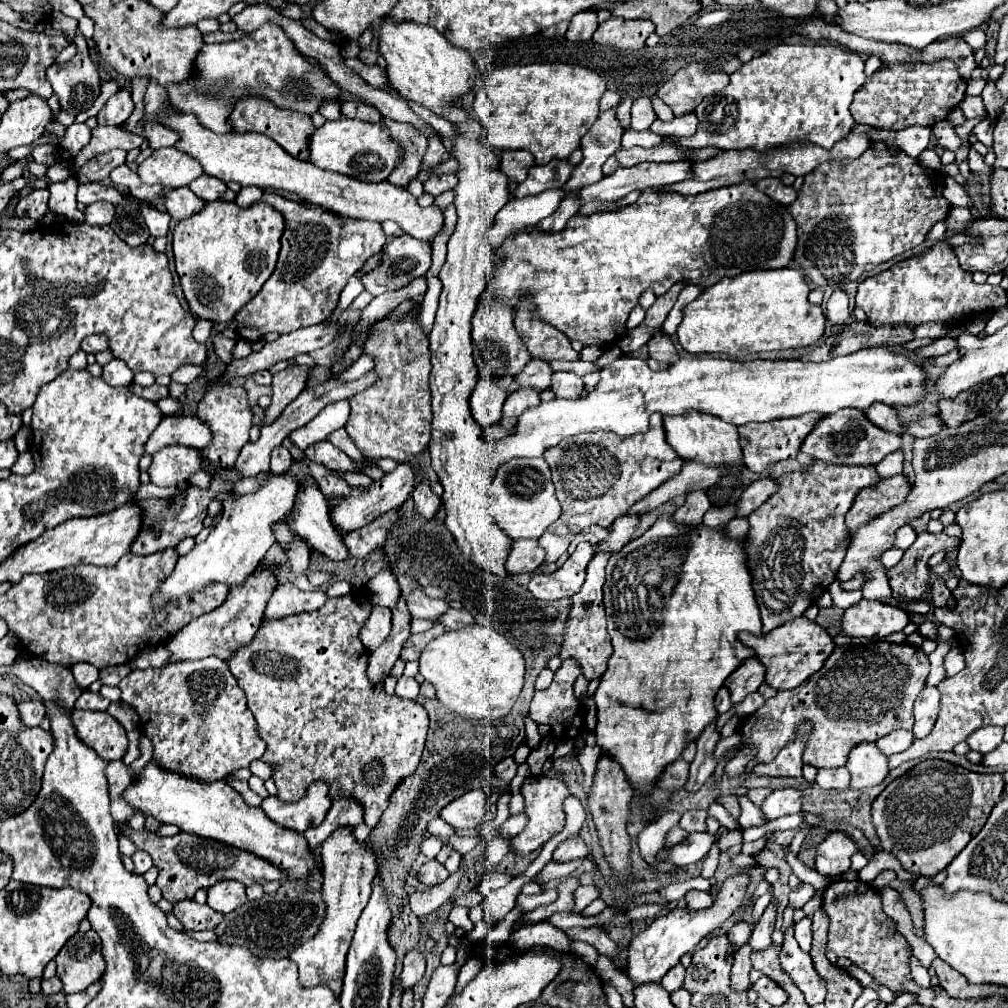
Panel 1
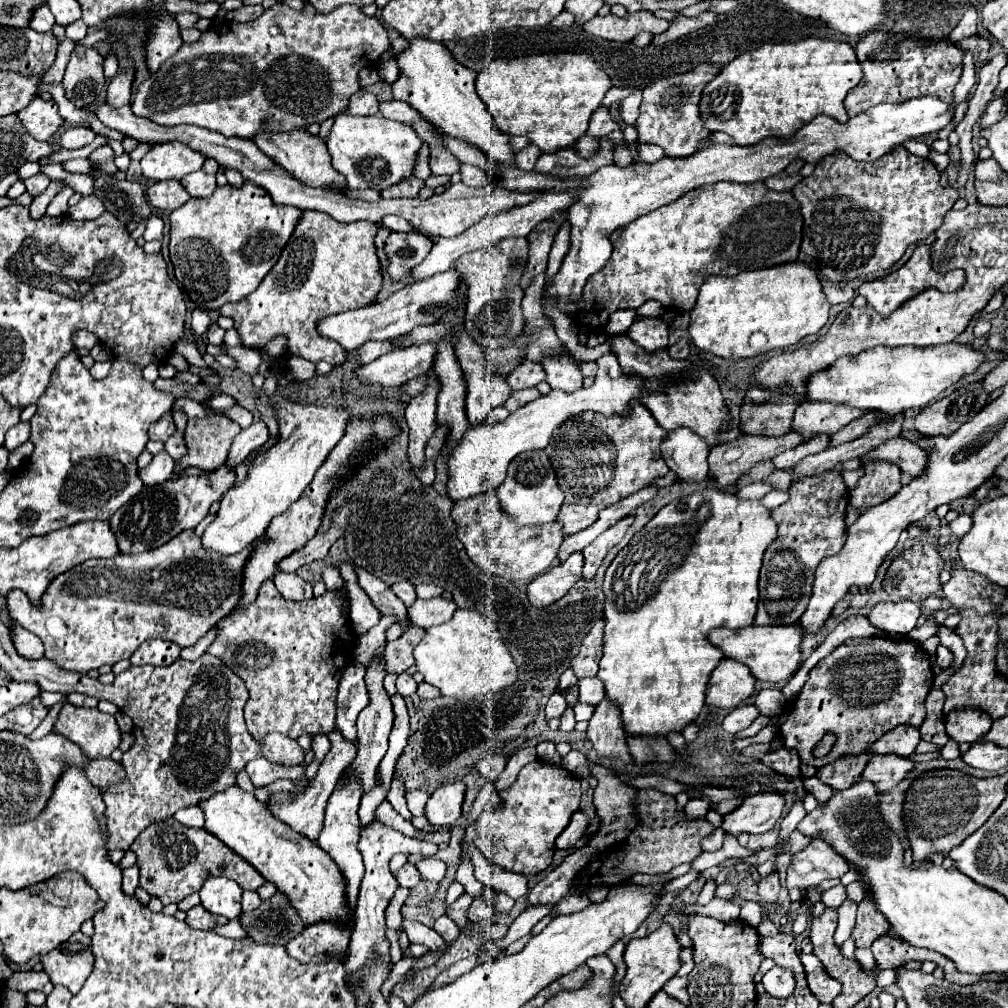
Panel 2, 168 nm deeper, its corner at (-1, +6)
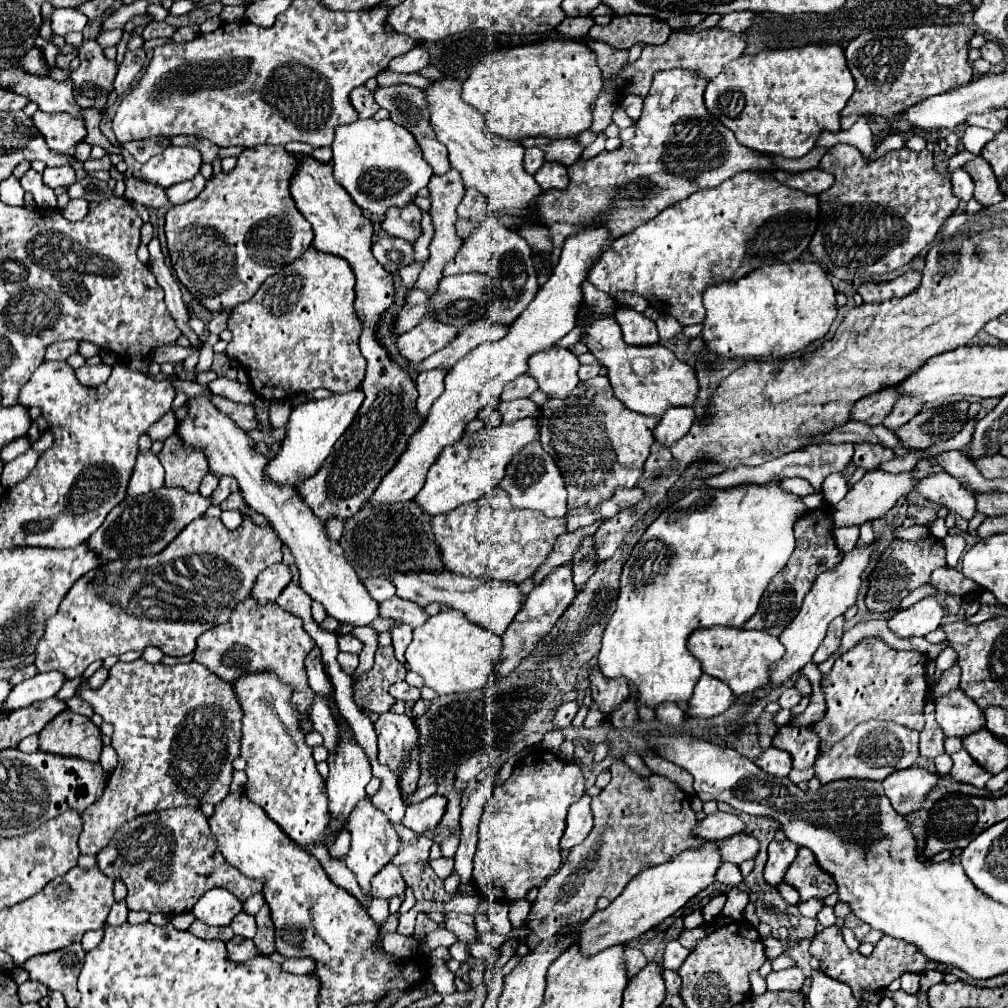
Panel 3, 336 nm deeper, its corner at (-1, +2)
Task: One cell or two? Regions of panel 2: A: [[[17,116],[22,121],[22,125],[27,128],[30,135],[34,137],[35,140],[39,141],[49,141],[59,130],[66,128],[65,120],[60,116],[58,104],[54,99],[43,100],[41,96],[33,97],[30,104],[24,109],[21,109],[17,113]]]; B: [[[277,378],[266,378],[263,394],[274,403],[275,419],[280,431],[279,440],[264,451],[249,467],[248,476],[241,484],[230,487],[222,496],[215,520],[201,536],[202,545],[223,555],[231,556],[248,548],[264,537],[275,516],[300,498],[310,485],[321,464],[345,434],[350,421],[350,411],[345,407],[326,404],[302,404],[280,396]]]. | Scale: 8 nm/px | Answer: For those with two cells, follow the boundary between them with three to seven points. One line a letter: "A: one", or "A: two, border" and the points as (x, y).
A: one
B: one

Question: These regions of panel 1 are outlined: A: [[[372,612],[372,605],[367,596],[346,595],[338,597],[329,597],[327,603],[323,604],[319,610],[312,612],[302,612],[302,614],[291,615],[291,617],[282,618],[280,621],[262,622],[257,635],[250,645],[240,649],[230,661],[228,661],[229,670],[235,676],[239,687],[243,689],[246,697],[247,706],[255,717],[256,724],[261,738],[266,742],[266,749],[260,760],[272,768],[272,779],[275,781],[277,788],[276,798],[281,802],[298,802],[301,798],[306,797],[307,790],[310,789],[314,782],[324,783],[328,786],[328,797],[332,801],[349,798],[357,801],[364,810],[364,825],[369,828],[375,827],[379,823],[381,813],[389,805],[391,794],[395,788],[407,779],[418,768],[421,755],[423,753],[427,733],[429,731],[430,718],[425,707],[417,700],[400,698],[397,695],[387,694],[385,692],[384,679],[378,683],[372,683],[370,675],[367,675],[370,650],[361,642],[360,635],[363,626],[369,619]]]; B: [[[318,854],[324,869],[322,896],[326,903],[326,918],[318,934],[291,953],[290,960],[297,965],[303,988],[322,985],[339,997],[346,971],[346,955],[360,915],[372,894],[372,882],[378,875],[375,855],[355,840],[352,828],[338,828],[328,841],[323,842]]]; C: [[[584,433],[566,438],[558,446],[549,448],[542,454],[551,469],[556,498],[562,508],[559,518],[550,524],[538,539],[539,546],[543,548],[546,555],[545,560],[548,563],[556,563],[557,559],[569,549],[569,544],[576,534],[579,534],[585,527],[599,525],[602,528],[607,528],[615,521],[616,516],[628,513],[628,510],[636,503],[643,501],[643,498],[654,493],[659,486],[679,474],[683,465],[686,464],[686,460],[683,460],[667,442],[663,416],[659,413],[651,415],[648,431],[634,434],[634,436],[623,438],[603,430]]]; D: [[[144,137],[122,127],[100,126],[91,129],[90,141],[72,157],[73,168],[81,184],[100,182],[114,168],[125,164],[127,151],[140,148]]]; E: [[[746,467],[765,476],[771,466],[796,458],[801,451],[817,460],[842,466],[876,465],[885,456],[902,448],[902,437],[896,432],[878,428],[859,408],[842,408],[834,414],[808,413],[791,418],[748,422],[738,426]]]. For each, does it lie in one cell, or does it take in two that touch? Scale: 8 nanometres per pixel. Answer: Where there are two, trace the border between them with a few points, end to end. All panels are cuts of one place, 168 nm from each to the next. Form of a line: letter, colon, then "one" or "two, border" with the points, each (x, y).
A: one
B: one
C: one
D: two, border (126, 151), (116, 148), (99, 153), (75, 174)
E: two, border (824, 415), (814, 424), (803, 439), (799, 446), (800, 450)

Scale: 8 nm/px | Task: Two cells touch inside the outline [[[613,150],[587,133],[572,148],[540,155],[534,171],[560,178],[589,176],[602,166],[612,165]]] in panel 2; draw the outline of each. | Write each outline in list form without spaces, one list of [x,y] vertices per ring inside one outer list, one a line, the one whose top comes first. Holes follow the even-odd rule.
[[[587,133],[580,136],[580,140],[572,148],[577,151],[581,158],[591,159],[597,155],[600,145],[600,139],[593,138]]]
[[[601,144],[595,157],[581,158],[571,147],[549,154],[543,153],[535,164],[534,171],[560,178],[589,176],[602,166],[612,165],[614,147]]]

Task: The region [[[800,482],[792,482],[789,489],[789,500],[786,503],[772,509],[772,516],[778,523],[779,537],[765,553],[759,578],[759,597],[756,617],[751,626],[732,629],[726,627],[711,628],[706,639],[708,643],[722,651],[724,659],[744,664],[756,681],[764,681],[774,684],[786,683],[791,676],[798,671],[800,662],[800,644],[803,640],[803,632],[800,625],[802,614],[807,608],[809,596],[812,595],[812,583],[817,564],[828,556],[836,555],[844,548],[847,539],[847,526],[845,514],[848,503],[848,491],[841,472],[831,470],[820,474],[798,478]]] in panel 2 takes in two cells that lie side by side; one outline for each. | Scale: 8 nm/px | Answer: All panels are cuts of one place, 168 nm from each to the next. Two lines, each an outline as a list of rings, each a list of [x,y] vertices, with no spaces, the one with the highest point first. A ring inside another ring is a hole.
[[[836,469],[824,472],[820,476],[803,477],[798,480],[800,481],[798,484],[794,481],[790,486],[789,500],[772,509],[772,516],[778,523],[779,537],[776,543],[767,548],[760,570],[760,600],[753,623],[755,626],[790,626],[800,621],[805,608],[807,608],[809,596],[812,595],[811,588],[817,564],[820,564],[822,559],[840,552],[847,539],[845,514],[848,491],[841,472]]]
[[[799,624],[790,626],[745,626],[732,629],[726,627],[711,628],[706,639],[708,643],[722,651],[724,659],[744,664],[756,681],[764,681],[774,684],[786,683],[791,676],[798,671],[800,662],[800,644],[803,640],[803,632]]]

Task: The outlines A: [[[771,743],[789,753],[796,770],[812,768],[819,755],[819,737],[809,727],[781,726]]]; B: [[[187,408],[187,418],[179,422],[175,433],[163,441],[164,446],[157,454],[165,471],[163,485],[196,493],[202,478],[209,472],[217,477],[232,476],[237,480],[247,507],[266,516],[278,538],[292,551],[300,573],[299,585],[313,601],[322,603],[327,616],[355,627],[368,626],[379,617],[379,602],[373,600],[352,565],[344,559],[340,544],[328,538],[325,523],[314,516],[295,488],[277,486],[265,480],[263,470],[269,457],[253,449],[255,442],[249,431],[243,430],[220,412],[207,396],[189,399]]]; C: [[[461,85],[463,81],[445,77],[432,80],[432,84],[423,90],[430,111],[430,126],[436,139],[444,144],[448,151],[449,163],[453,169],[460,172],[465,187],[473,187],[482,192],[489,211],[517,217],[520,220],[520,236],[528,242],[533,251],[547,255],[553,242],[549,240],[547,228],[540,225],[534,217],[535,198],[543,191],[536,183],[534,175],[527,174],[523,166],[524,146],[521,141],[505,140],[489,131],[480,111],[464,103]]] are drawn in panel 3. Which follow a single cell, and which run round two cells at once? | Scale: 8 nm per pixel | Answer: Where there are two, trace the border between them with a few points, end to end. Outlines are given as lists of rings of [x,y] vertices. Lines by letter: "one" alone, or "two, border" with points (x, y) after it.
A: one
B: two, border (176, 432), (186, 446), (199, 447), (204, 452), (207, 457), (209, 471)
C: one

